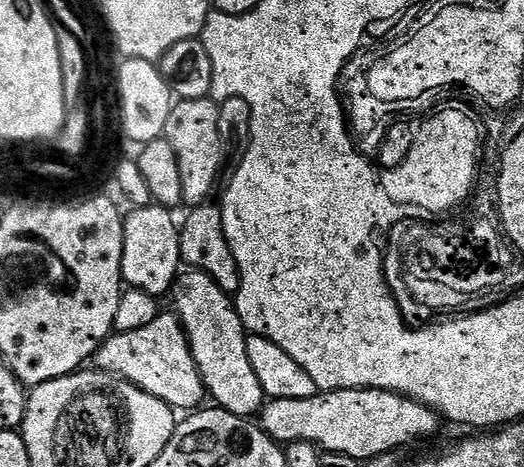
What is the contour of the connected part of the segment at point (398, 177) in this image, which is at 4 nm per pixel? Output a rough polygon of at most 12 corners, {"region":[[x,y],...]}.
{"region":[[446,112],[382,170],[385,199],[432,214],[470,194],[480,128]]}

